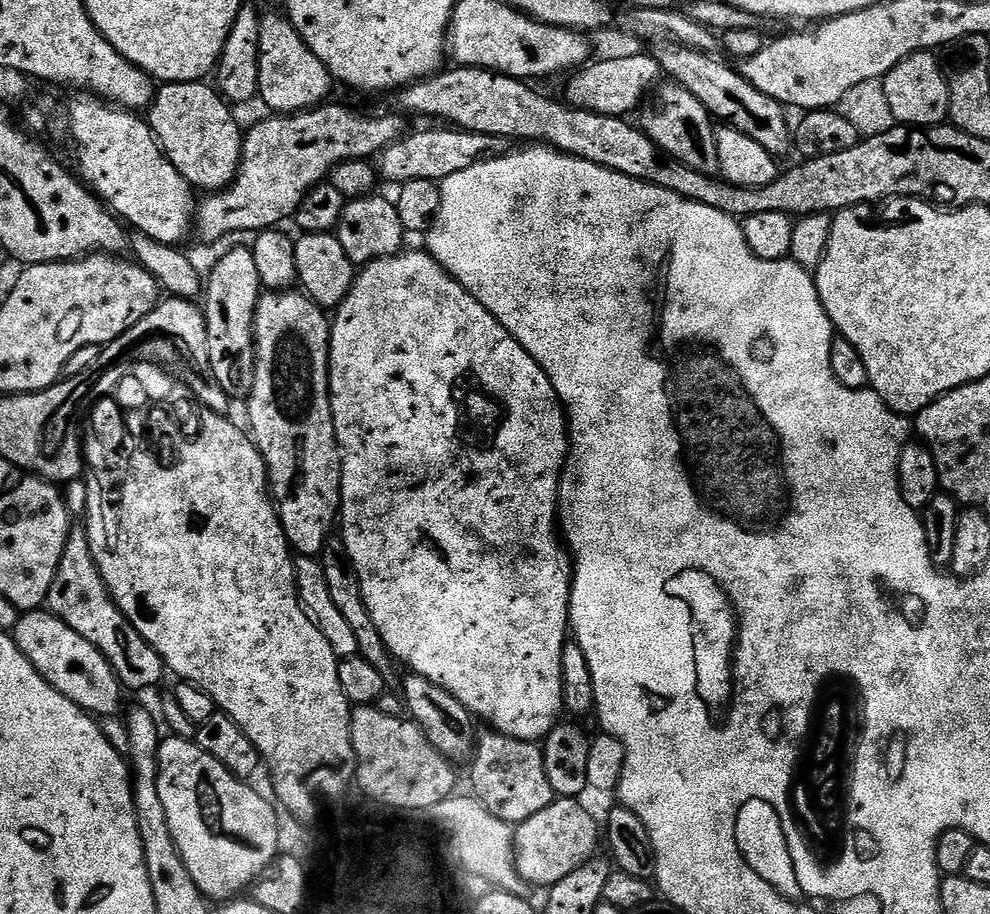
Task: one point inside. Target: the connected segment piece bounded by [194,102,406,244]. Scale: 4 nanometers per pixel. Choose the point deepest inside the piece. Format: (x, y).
(284, 157)

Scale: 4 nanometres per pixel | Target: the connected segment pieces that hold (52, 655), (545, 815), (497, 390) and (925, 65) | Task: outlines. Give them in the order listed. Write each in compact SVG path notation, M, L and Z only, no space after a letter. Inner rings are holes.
M47 610L23 613L10 635L18 650L26 654L30 666L34 666L58 694L66 694L66 698L84 712L99 718L115 716L121 711L120 699L126 692L108 659L100 653L98 646L86 642L78 630L70 630L70 626L54 613Z
M576 798L553 799L546 810L515 825L514 851L516 876L519 879L536 888L548 890L597 855L596 847L602 844L602 828L596 825L595 818L580 803Z
M401 250L395 256L388 256L384 260L372 260L369 264L359 269L358 275L352 282L352 289L348 296L335 309L332 326L332 345L330 346L330 362L328 363L328 387L332 389L332 417L334 418L334 430L336 441L340 447L340 511L338 513L338 528L342 533L344 549L356 571L356 577L362 590L362 598L366 602L366 610L370 610L370 618L374 618L374 626L378 626L378 634L382 634L382 642L388 648L388 655L393 661L402 663L408 667L407 671L413 676L428 678L446 694L458 698L462 706L477 721L485 720L487 727L494 732L500 732L515 740L530 740L533 742L543 741L550 730L556 727L564 712L562 702L562 650L570 636L570 625L568 622L568 603L572 593L572 557L561 537L558 535L558 501L560 499L560 473L564 470L564 461L568 459L568 421L564 406L560 402L560 396L554 390L550 378L530 358L526 349L513 337L498 321L478 298L471 296L466 289L458 283L443 266L439 264L427 251L408 252Z
M935 51L915 52L906 57L884 77L886 99L897 125L914 128L933 128L948 120L950 90L948 76Z

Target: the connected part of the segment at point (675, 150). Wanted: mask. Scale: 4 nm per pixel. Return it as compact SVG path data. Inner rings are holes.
M664 82L645 99L639 109L638 127L666 154L678 162L698 170L704 176L716 176L720 171L718 150L716 149L716 128L713 117L709 116L706 106L694 98L686 89L675 82Z

